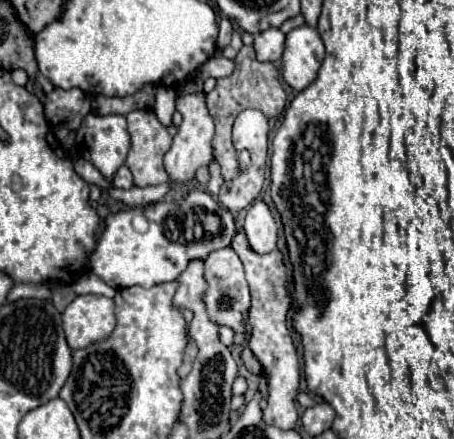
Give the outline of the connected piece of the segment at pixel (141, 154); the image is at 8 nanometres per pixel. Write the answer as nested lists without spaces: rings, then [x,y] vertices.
[[[151,109],[131,111],[131,113],[125,115],[125,119],[127,119],[129,135],[131,135],[131,149],[129,149],[125,165],[133,173],[133,183],[137,187],[149,187],[149,185],[159,185],[159,183],[169,181],[169,175],[167,175],[165,167],[163,167],[163,155],[171,147],[175,127],[163,127]]]

